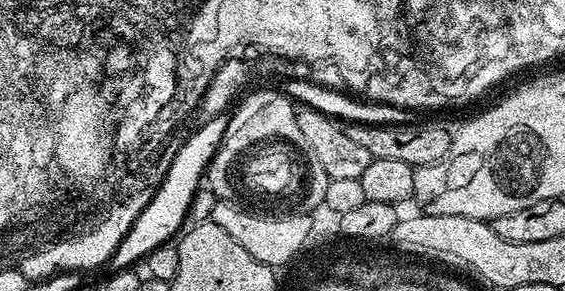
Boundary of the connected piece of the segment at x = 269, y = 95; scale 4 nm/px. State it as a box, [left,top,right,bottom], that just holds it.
[203,89,309,200]

